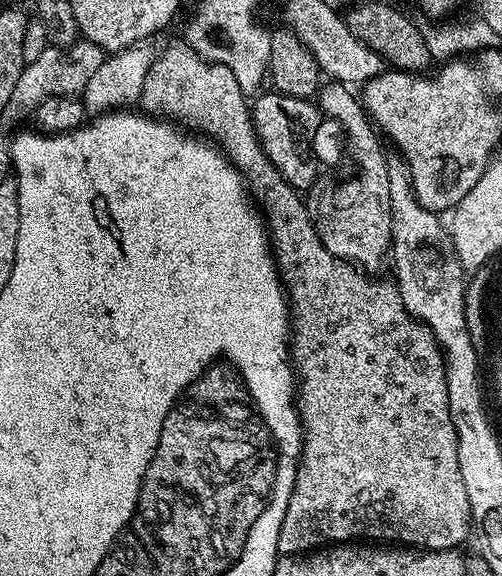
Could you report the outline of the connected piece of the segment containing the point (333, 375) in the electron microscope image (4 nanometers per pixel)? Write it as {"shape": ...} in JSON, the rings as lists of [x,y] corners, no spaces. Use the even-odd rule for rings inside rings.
{"shape":[[[185,42],[172,44],[169,48],[161,47],[157,51],[155,62],[152,63],[146,74],[138,104],[145,113],[151,114],[153,117],[179,122],[185,129],[195,130],[207,137],[209,141],[215,142],[220,151],[227,156],[229,162],[244,177],[247,187],[266,221],[268,238],[276,257],[276,266],[280,270],[280,278],[283,280],[284,290],[288,294],[290,359],[294,365],[295,375],[298,377],[298,411],[300,424],[304,428],[304,446],[300,449],[300,465],[296,471],[296,481],[294,490],[290,494],[290,502],[286,506],[286,518],[282,518],[282,530],[278,530],[277,553],[280,556],[298,556],[325,546],[335,545],[337,542],[356,542],[361,538],[368,542],[395,542],[400,546],[415,546],[417,549],[433,552],[459,549],[461,547],[459,544],[468,536],[468,527],[471,524],[473,527],[474,513],[471,510],[466,484],[462,480],[462,472],[459,469],[458,438],[448,405],[444,354],[441,352],[440,343],[436,341],[436,336],[431,328],[421,324],[412,313],[408,312],[399,290],[391,279],[376,280],[380,278],[357,268],[349,260],[343,260],[330,254],[326,250],[326,246],[322,246],[320,235],[317,234],[316,227],[312,224],[307,203],[302,199],[301,193],[297,189],[291,188],[282,178],[280,171],[270,162],[270,158],[266,158],[252,125],[249,101],[244,96],[242,87],[238,86],[238,79],[230,69],[224,65],[209,63]]]}

